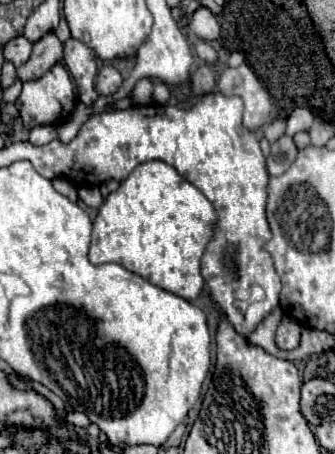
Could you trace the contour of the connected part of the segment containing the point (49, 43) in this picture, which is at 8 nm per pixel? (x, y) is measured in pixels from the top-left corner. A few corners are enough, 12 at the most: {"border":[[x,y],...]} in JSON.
{"border":[[54,32],[34,42],[30,60],[18,68],[22,82],[34,80],[62,60]]}

